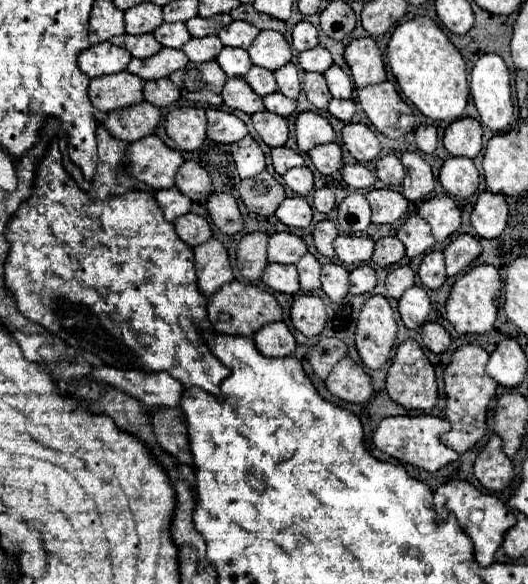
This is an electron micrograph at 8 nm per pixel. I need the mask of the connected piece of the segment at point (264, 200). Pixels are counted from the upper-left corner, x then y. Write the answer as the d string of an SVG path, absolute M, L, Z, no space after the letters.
M263 171L251 179L243 179L239 193L247 209L263 217L273 215L287 197L283 185L269 171Z

